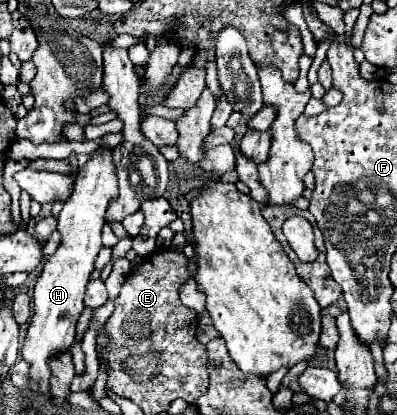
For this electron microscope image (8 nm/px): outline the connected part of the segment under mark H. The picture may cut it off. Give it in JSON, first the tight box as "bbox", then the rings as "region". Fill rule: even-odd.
{"bbox":[21,146,117,396],"region":[[[99,146],[89,162],[79,168],[75,176],[75,190],[71,198],[63,204],[59,212],[57,230],[63,240],[53,256],[47,258],[43,272],[35,284],[33,292],[33,318],[27,330],[27,338],[21,348],[21,358],[31,364],[31,376],[39,382],[39,392],[49,396],[49,358],[59,354],[61,350],[71,348],[75,340],[75,324],[83,312],[83,296],[85,286],[89,282],[89,274],[93,272],[93,262],[101,250],[101,228],[105,224],[105,212],[117,194],[117,174],[111,158],[111,148]]]}

